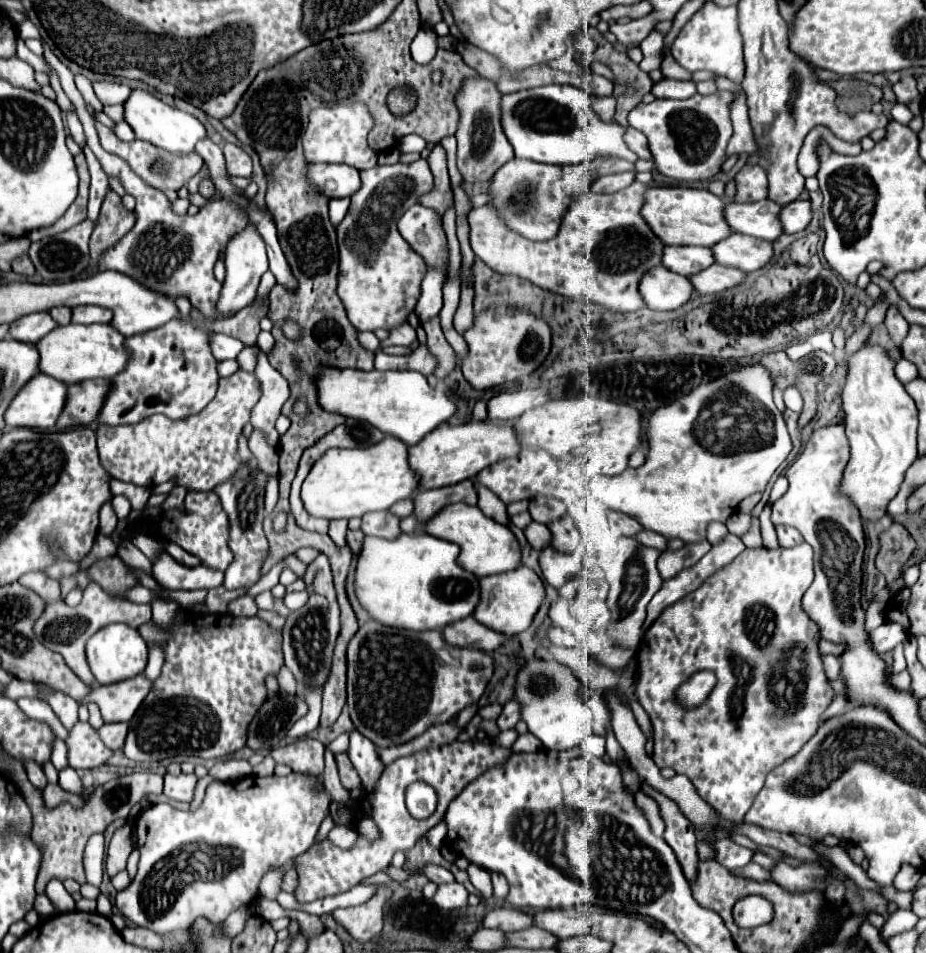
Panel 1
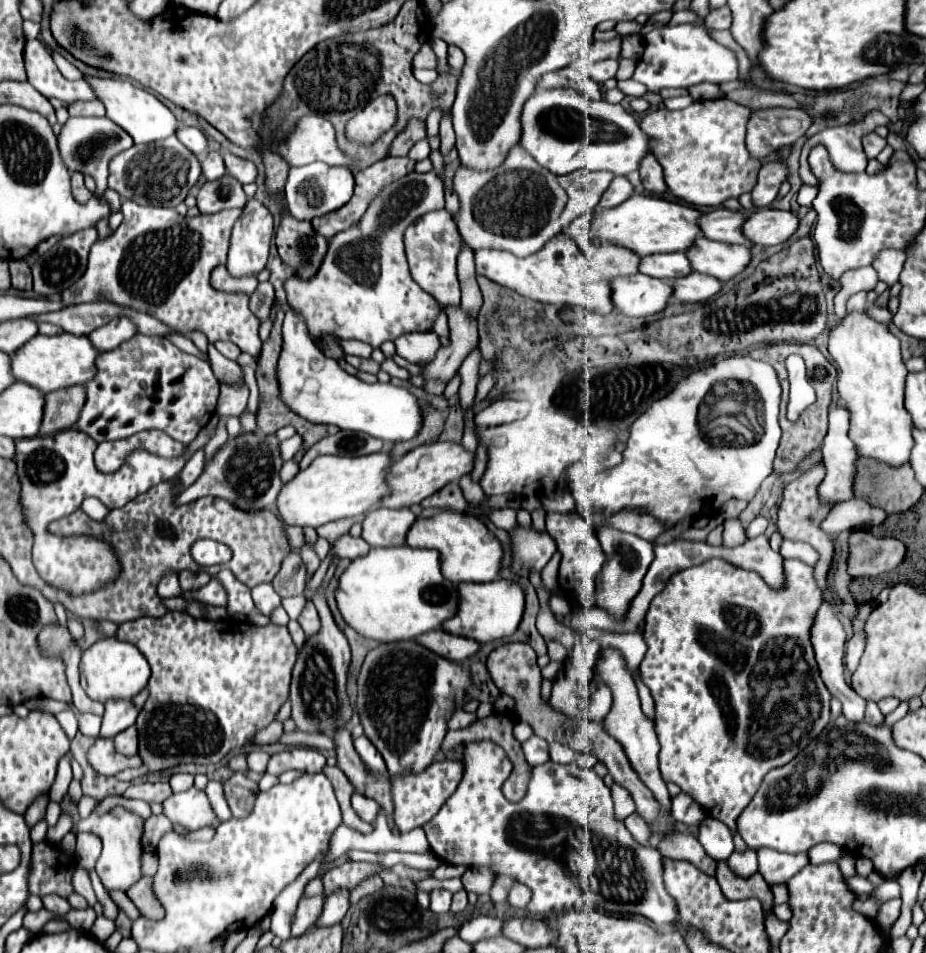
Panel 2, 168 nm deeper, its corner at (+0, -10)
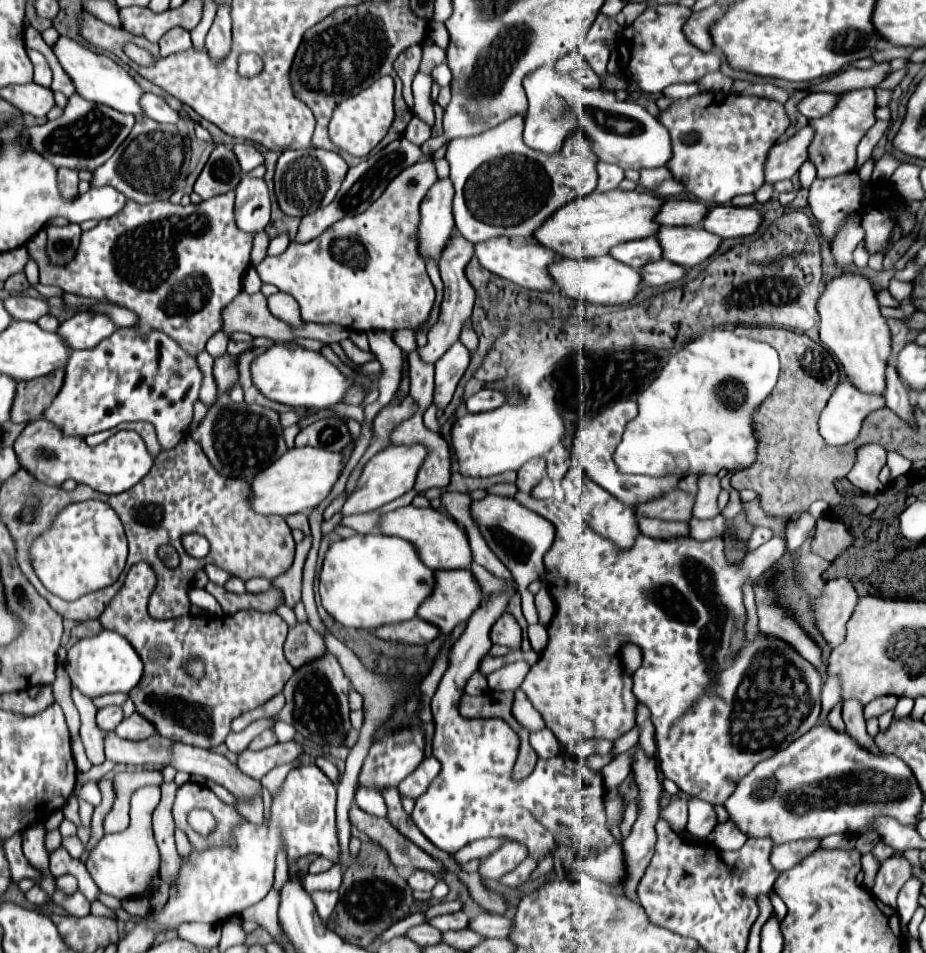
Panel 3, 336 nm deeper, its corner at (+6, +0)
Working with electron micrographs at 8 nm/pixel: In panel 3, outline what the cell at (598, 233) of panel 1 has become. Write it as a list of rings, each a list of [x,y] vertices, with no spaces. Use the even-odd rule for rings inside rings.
[[[491,238],[485,242],[477,242],[475,256],[479,258],[483,268],[523,288],[529,288],[529,290],[553,290],[555,288],[551,276],[547,274],[547,266],[559,256],[547,250],[545,246],[541,246],[535,238]]]

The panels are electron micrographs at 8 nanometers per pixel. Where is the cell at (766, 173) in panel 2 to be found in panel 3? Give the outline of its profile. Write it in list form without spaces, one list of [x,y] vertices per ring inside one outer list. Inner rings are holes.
[[[803,126],[789,140],[775,144],[765,164],[765,180],[775,184],[779,180],[791,178],[799,170],[799,166],[809,158],[807,148],[813,140],[813,134],[815,130],[811,126]]]

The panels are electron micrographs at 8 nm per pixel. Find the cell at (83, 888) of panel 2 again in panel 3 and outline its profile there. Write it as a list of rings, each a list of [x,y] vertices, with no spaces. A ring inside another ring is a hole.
[[[69,874],[59,876],[59,878],[57,878],[57,888],[59,888],[63,894],[71,896],[71,894],[75,894],[75,890],[77,890],[77,880],[75,880],[73,876],[69,876]]]

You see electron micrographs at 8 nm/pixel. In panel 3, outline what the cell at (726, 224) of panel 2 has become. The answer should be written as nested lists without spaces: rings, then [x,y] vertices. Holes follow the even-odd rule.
[[[663,200],[657,212],[657,224],[661,226],[697,226],[707,214],[707,206],[693,200]]]

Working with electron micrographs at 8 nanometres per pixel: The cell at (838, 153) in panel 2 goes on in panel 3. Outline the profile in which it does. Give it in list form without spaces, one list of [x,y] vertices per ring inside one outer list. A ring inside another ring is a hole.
[[[863,88],[853,92],[843,92],[835,104],[835,108],[821,118],[809,120],[815,128],[815,138],[809,146],[809,160],[817,168],[817,178],[833,178],[855,168],[857,160],[857,144],[865,136],[865,132],[875,124],[875,90]]]

